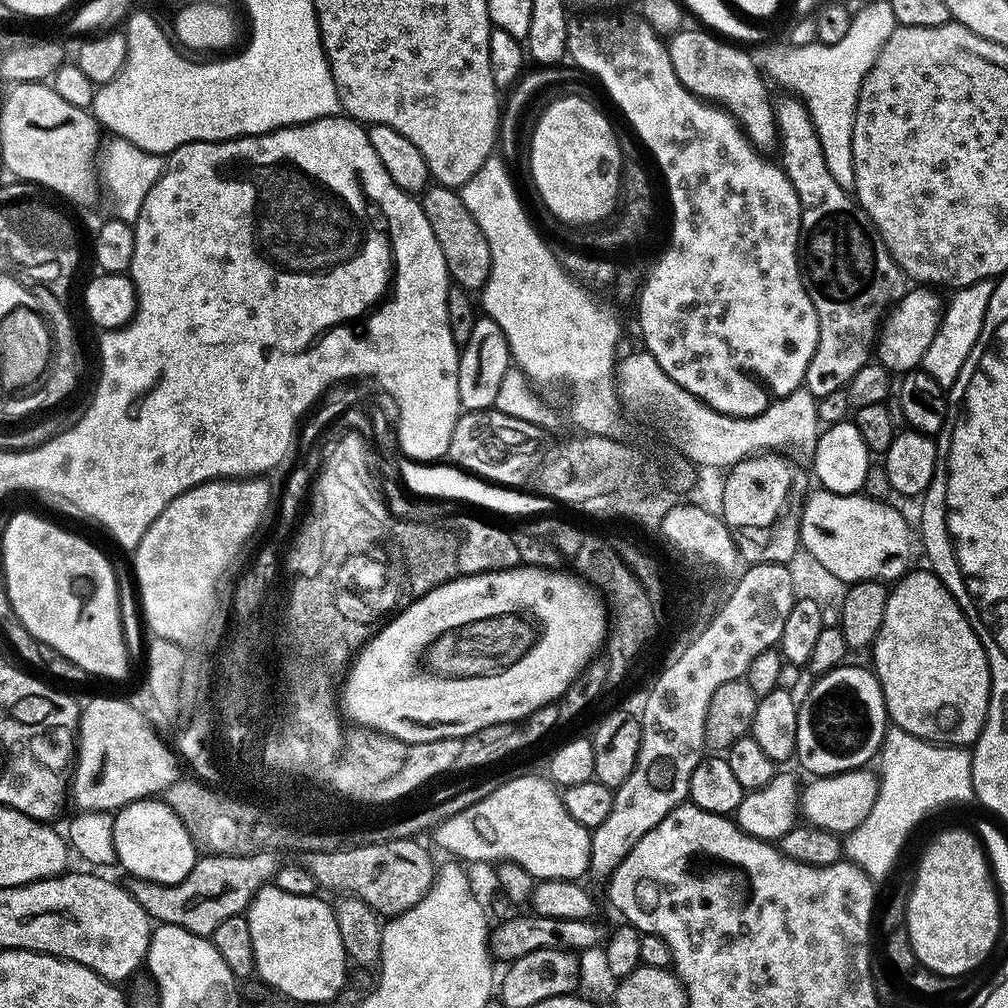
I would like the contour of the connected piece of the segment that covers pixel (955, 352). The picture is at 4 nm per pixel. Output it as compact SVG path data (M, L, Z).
M983 280L974 282L965 288L955 289L950 298L947 297L944 315L941 318L941 324L938 326L937 334L926 350L922 363L922 370L938 382L945 390L951 388L952 383L958 378L958 370L962 370L962 362L972 356L974 342L982 334L982 326L986 318L986 310L990 306L990 294L994 294L996 289L992 280Z

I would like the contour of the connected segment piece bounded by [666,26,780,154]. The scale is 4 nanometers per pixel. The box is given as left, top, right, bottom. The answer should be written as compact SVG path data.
M688 26L667 37L670 66L674 66L678 82L682 82L686 90L690 90L700 99L726 108L736 119L748 141L759 152L771 153L771 148L773 151L779 145L780 135L776 125L774 96L773 93L768 93L768 88L764 85L765 77L762 72L760 77L755 62L743 52L743 47L717 38L711 31L696 28Z

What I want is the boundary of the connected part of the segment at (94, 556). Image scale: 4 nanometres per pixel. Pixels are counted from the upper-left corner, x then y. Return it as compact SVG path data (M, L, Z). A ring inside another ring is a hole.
M20 512L17 516L12 516L8 520L8 525L4 528L4 572L2 578L8 587L8 601L12 603L12 611L15 612L17 620L23 624L33 638L40 640L46 646L53 648L58 654L70 658L89 677L105 676L108 680L120 680L128 672L128 644L124 641L124 624L120 621L120 588L116 585L116 572L112 569L112 564L91 544L88 540L83 540L80 536L75 536L72 532L67 532L64 528L59 528L56 524L51 524L48 520L43 520L40 516L35 516L32 512Z

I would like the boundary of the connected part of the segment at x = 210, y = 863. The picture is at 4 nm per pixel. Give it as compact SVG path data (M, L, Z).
M272 850L255 852L253 856L201 855L182 882L163 884L132 878L127 881L126 887L152 922L182 926L182 930L190 930L190 934L211 937L222 922L247 913L258 890L265 887L282 868L276 856L277 853Z

